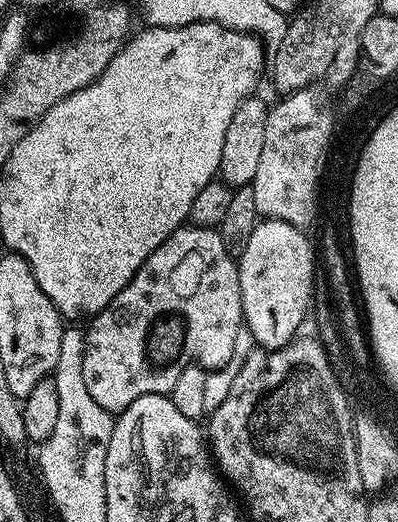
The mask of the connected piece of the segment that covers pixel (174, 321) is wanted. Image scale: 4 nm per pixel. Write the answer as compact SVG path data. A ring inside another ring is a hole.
M184 225L180 227L178 231L174 231L173 234L143 262L141 269L137 269L137 273L129 281L129 285L125 285L125 289L121 289L121 293L117 293L117 297L113 297L113 301L101 314L94 316L94 318L90 320L89 326L91 326L91 328L86 328L86 339L84 341L85 386L89 391L90 397L92 397L93 401L95 401L101 409L110 413L122 413L129 404L133 401L137 401L137 397L145 397L146 395L167 395L173 389L173 385L177 385L177 377L181 377L181 373L186 367L192 365L204 369L223 367L234 357L235 342L238 341L239 331L241 335L241 328L244 326L241 289L239 288L239 268L236 260L225 249L218 230L209 227Z

